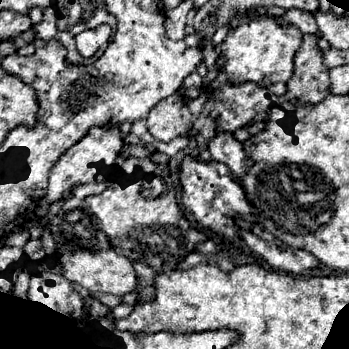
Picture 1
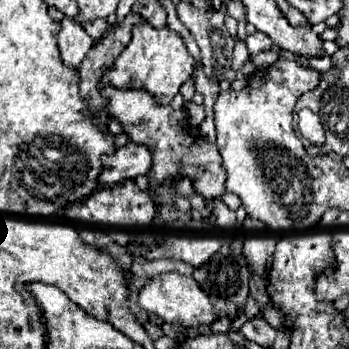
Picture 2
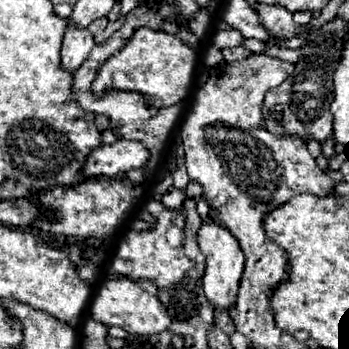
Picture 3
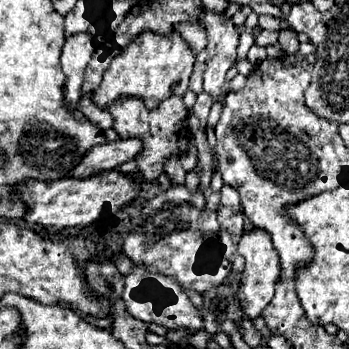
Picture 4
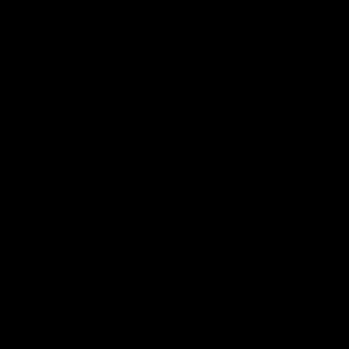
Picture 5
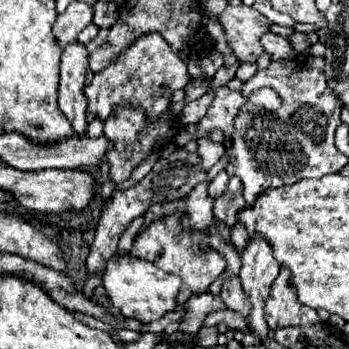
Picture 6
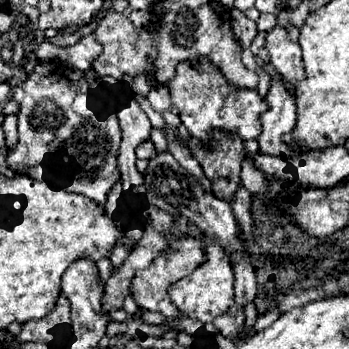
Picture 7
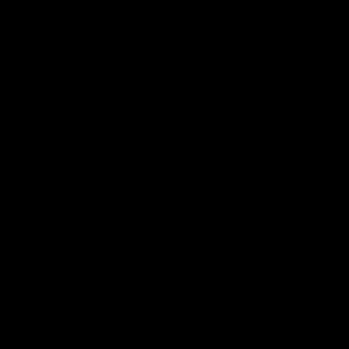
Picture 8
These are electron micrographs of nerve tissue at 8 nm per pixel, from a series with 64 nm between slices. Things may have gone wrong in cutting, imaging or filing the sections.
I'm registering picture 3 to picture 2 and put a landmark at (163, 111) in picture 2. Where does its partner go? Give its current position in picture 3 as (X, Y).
(167, 112)

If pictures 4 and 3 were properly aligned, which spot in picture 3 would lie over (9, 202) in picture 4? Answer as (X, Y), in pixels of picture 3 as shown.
(4, 203)

